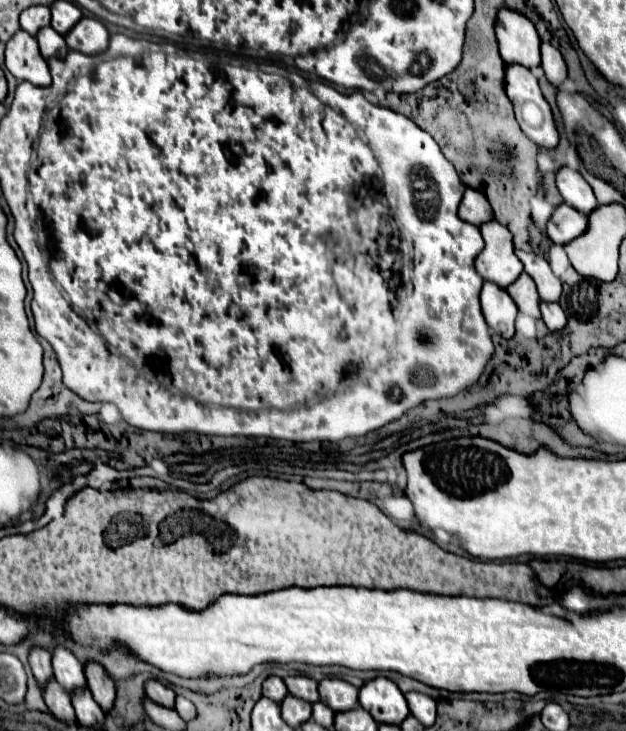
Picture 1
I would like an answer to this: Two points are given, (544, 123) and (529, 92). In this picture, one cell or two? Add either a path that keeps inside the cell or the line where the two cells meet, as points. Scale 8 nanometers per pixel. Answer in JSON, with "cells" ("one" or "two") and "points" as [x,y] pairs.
{"cells":"one","points":[[545,110]]}

